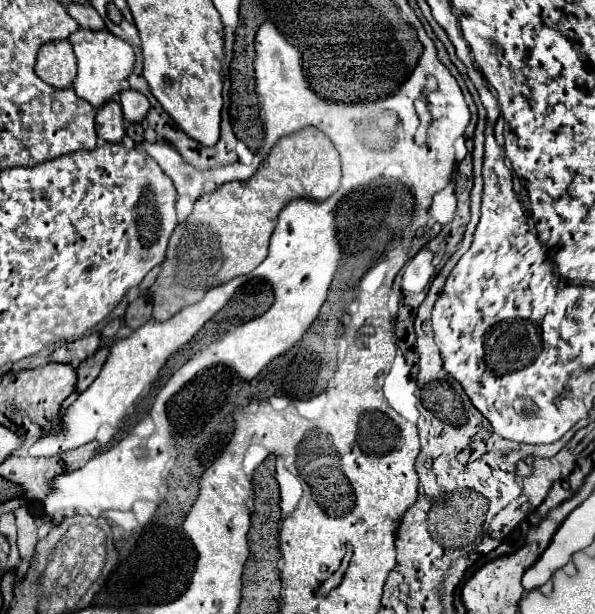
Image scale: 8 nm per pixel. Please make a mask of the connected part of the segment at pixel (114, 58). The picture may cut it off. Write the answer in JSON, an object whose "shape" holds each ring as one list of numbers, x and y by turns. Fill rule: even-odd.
{"shape":[[79,29,69,37,69,41,73,45,77,59,77,75,73,81,73,89,81,99,89,101,93,107,101,107,105,101,111,101,113,95,117,95,123,89,121,83,129,77,135,63,133,49,127,41,115,37,107,29,103,31]]}

